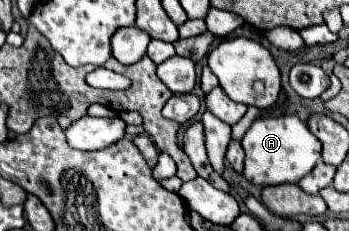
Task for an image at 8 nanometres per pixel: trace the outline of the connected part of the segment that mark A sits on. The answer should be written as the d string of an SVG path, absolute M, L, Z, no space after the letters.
M262 116L252 122L244 138L240 140L246 160L244 160L244 178L258 186L274 186L274 184L296 184L302 176L306 176L316 162L320 160L322 144L308 130L308 126L298 116Z

